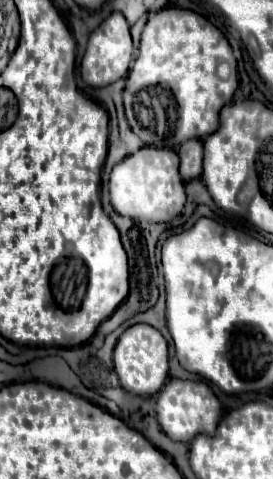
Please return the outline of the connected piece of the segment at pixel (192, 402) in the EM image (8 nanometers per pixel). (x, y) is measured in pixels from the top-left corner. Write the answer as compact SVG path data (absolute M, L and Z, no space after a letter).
M170 379L162 387L162 391L158 393L156 411L158 411L158 423L160 423L162 431L172 441L188 443L196 435L214 435L214 431L218 427L218 421L220 421L220 415L222 415L222 405L204 381Z

